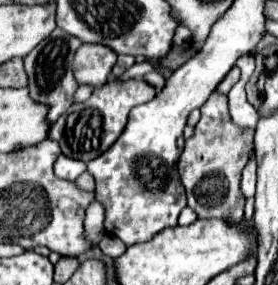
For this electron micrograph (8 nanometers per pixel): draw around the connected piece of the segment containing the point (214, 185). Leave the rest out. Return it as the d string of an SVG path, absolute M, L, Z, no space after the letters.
M214 92L200 112L202 118L178 158L178 172L186 188L188 208L192 208L198 218L222 218L228 222L242 220L244 194L240 190L240 172L254 150L254 130L234 124L228 110L228 96L224 94Z

